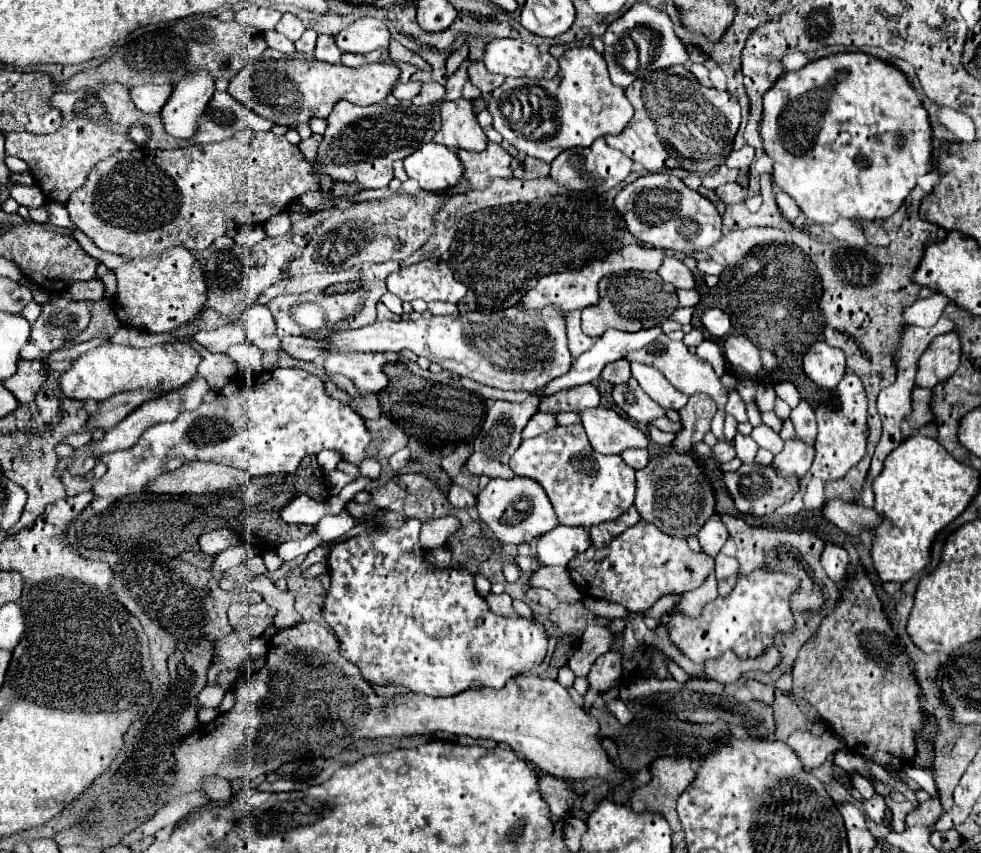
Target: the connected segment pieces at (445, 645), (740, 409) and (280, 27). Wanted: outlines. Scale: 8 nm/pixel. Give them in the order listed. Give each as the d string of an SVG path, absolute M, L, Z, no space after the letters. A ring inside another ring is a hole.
M349 502L345 508L349 512L355 512L355 516L363 516L365 512L371 514L371 520L373 518L381 520L381 528L365 530L365 532L361 532L361 534L357 534L353 538L337 542L331 548L331 554L329 554L331 588L329 588L327 596L325 596L323 618L335 630L335 634L337 634L337 638L341 642L341 654L361 670L361 674L365 676L365 680L371 686L375 686L375 684L405 684L409 690L421 692L421 694L427 694L427 696L451 696L451 694L459 694L459 692L463 692L467 688L479 688L481 684L493 686L493 688L505 686L505 682L509 678L513 678L517 674L523 674L523 672L529 672L529 670L535 670L543 662L545 652L547 652L547 634L545 634L545 628L539 622L527 620L527 618L503 618L503 616L495 616L493 612L489 612L487 602L475 592L473 576L465 568L439 570L439 568L431 568L425 562L425 552L423 552L423 546L419 544L421 520L407 518L407 516L401 516L401 514L395 514L395 512L383 514L383 510L377 508L377 506L373 506L373 504L355 504L355 502Z
M735 390L729 393L728 400L725 406L725 412L735 416L737 422L747 422L747 412L745 412L745 404L739 393Z
M285 12L283 14L283 18L279 20L279 24L277 24L277 28L275 28L277 32L281 32L281 34L285 34L289 40L297 40L297 38L301 38L301 34L305 32L305 26L303 26L303 22L295 16L295 14L289 14L289 12Z

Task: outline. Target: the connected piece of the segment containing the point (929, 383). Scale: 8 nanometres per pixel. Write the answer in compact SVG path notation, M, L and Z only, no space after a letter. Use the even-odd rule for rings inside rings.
M955 330L935 336L919 360L917 386L935 388L957 370L959 358L961 358L961 342Z

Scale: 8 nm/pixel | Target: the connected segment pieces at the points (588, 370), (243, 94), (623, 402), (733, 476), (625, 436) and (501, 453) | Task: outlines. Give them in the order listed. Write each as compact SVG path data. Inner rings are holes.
M653 328L653 330L641 330L641 332L619 332L619 330L607 330L605 334L601 334L595 344L583 352L571 366L571 370L565 376L559 376L555 380L551 380L545 388L543 394L555 394L559 390L571 388L571 386L581 386L587 382L595 382L601 374L601 370L605 368L605 364L625 358L629 352L639 350L643 346L647 346L649 342L653 342L653 338L657 338L657 334L661 334L661 328Z
M305 58L293 60L255 60L249 62L229 82L227 92L251 112L271 120L297 128L303 122L315 118L327 118L339 100L349 100L357 106L371 106L383 102L399 80L399 68L395 64L377 62L361 68L347 68L343 64L309 62Z
M629 378L629 382L619 384L611 392L615 404L623 408L623 412L637 424L651 424L655 418L665 416L665 410L653 402L639 386L635 378Z
M741 464L739 470L725 474L725 486L727 486L731 498L735 500L735 506L739 512L765 516L765 514L773 514L775 508L779 508L781 504L785 504L793 498L791 490L793 490L793 494L799 490L799 478L797 476L789 476L789 478L779 476L775 472L773 464L769 464L769 466Z
M611 408L581 412L591 446L601 454L621 454L627 448L647 448L649 436L641 432L629 418L623 418Z
M529 396L525 402L503 402L503 400L495 400L493 406L487 410L483 428L479 432L479 436L473 440L473 454L467 460L467 470L475 476L489 476L489 478L513 478L515 474L509 468L509 458L511 454L519 448L521 444L521 432L525 428L525 424L529 422L529 418L537 412L539 408L539 398L537 396Z

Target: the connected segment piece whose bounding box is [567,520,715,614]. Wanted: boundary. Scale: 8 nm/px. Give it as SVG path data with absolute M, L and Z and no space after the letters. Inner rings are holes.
M641 520L633 530L615 538L601 550L585 550L569 560L569 574L585 596L603 598L625 606L629 612L643 614L661 596L671 592L695 590L705 576L715 570L715 560L707 554L695 554L685 538L671 538L657 530L657 526Z

